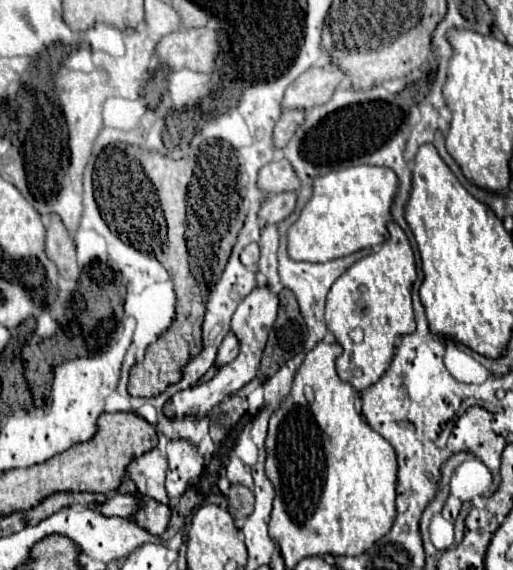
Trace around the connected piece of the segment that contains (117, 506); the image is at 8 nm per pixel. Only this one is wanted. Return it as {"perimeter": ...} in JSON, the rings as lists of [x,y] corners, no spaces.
{"perimeter":[[[108,494],[106,502],[92,504],[92,508],[102,512],[104,516],[122,516],[122,518],[128,518],[130,514],[136,512],[138,500],[132,494]]]}

